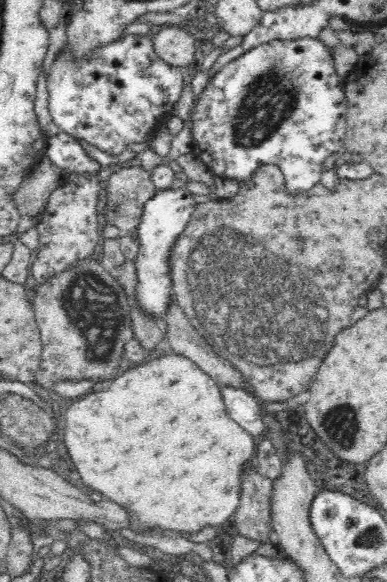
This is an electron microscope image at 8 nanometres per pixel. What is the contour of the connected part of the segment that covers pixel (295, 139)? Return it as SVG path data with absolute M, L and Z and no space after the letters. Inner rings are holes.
M314 39L298 40L272 40L270 42L259 44L254 48L242 53L236 59L224 64L204 86L200 96L192 105L192 126L190 126L190 138L192 138L192 148L194 154L206 165L212 175L221 177L222 180L231 180L232 182L242 185L244 180L260 165L274 165L278 167L283 177L283 187L288 194L298 195L300 192L309 191L312 187L317 187L322 183L321 176L331 164L334 157L340 154L344 147L346 136L346 121L348 116L347 98L345 96L346 88L342 87L342 78L336 73L332 61L332 54L324 43Z

